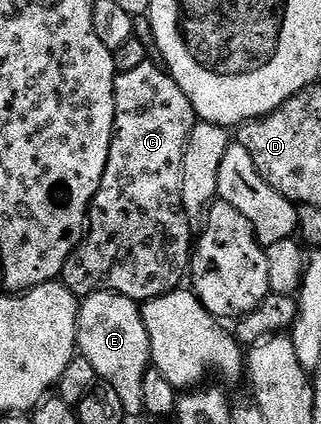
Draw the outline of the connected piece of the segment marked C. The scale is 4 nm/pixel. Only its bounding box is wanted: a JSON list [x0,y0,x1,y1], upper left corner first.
[60,61,199,305]

